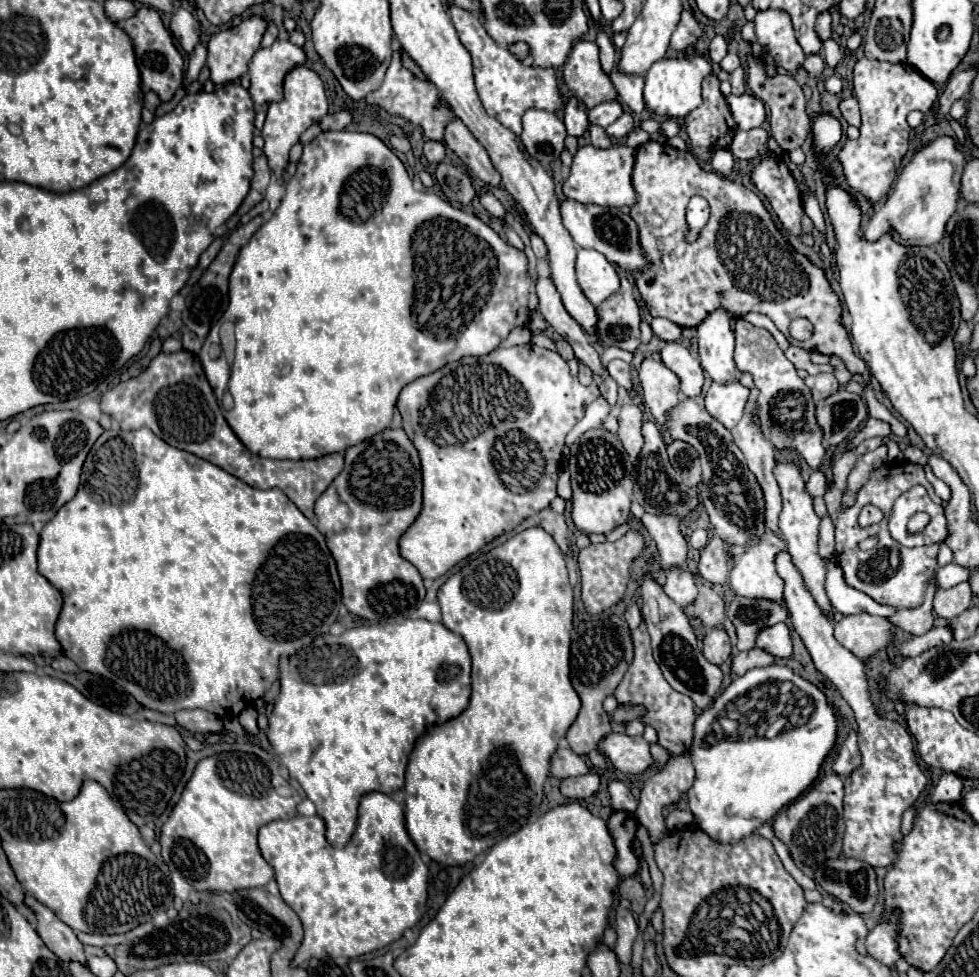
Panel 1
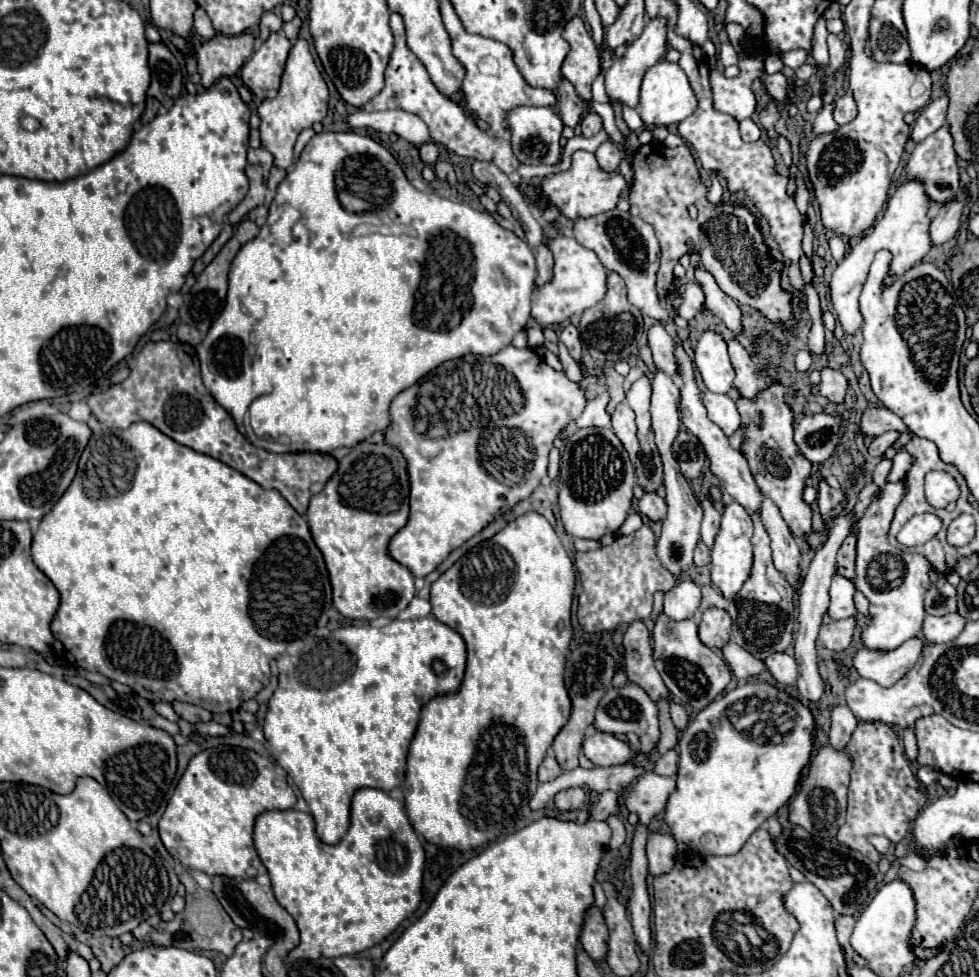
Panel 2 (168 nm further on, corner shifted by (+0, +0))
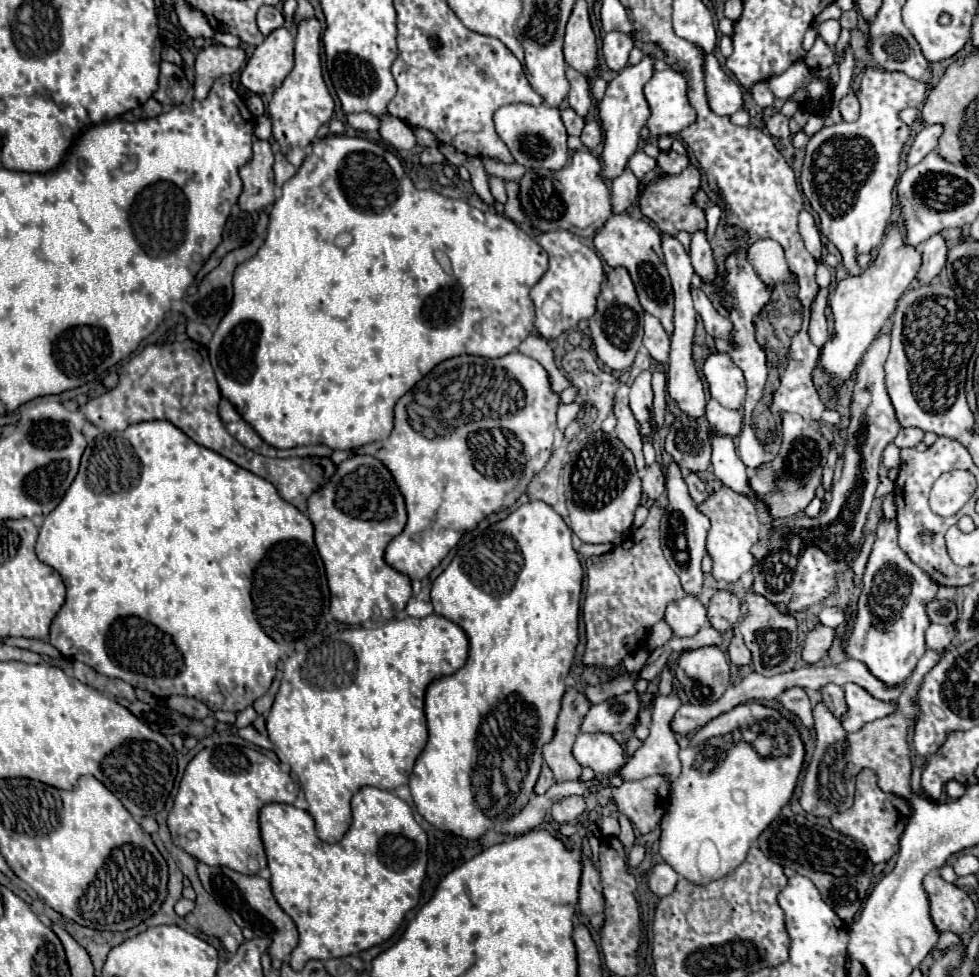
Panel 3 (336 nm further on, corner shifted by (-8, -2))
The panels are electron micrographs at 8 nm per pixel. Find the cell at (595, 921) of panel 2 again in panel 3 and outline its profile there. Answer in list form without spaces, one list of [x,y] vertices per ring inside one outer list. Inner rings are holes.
[[[589,857],[581,859],[581,883],[579,883],[579,909],[591,921],[591,925],[601,929],[601,907],[605,901],[601,899],[601,881],[599,871],[595,869]]]

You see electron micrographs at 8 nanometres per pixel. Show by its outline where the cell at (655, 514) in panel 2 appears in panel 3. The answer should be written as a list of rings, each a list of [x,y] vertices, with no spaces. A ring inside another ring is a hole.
[[[655,461],[653,465],[645,467],[645,473],[643,473],[641,481],[643,481],[643,493],[649,495],[651,499],[659,499],[659,495],[665,489],[665,477],[663,477],[661,465]]]

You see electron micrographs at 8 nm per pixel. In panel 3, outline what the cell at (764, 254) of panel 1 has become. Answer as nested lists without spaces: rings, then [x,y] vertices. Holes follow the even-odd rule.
[[[689,165],[681,175],[663,175],[659,181],[649,183],[645,187],[645,191],[641,195],[643,199],[639,199],[639,207],[641,207],[641,201],[643,201],[643,211],[641,213],[645,217],[649,217],[653,223],[657,223],[661,233],[677,235],[679,231],[693,233],[697,229],[705,229],[707,227],[705,213],[693,201],[695,191],[699,189],[699,181],[701,181],[701,175],[693,165]]]

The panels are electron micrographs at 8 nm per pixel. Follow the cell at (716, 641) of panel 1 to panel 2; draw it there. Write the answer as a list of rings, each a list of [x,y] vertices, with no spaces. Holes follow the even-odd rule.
[[[707,609],[699,623],[699,639],[709,649],[723,649],[731,637],[731,617],[723,609]]]

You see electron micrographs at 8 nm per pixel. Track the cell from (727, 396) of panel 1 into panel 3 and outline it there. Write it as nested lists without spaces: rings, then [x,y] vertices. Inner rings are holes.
[[[715,399],[707,401],[705,419],[709,421],[711,427],[715,427],[715,431],[719,435],[725,435],[725,437],[737,437],[743,427],[741,413],[727,409],[727,407],[721,407],[721,403],[717,403]]]

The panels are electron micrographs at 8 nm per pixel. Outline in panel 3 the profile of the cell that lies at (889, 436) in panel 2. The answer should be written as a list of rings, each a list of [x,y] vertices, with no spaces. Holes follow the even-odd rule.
[[[911,427],[911,429],[901,429],[893,443],[895,443],[897,447],[917,447],[917,445],[923,441],[923,435],[925,435],[925,433],[923,433],[921,429],[915,429],[915,427]]]

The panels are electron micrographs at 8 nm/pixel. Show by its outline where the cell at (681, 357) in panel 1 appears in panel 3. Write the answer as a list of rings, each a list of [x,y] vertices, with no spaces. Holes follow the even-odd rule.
[[[645,313],[643,331],[645,331],[643,345],[649,351],[649,355],[659,363],[667,363],[669,361],[669,335],[661,327],[659,319],[653,319],[653,315]]]

